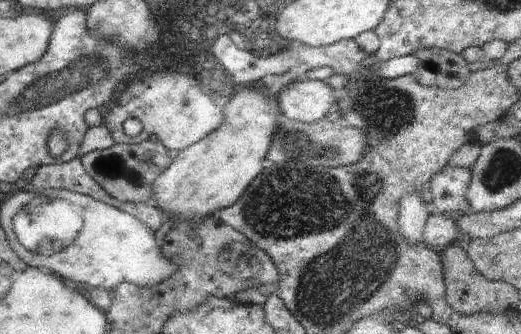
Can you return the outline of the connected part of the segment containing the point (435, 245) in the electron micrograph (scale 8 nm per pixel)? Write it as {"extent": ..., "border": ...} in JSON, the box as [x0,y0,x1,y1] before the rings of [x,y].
{"extent":[422,212,463,251],"border":[[[433,212],[424,226],[422,240],[431,249],[442,251],[451,244],[463,243],[455,218]]]}

